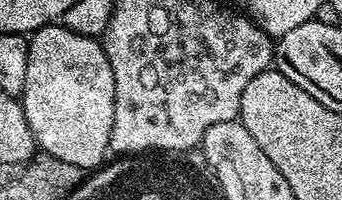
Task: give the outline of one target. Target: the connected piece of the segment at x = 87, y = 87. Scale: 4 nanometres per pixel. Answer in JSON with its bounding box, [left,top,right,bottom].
[20,24,116,172]

